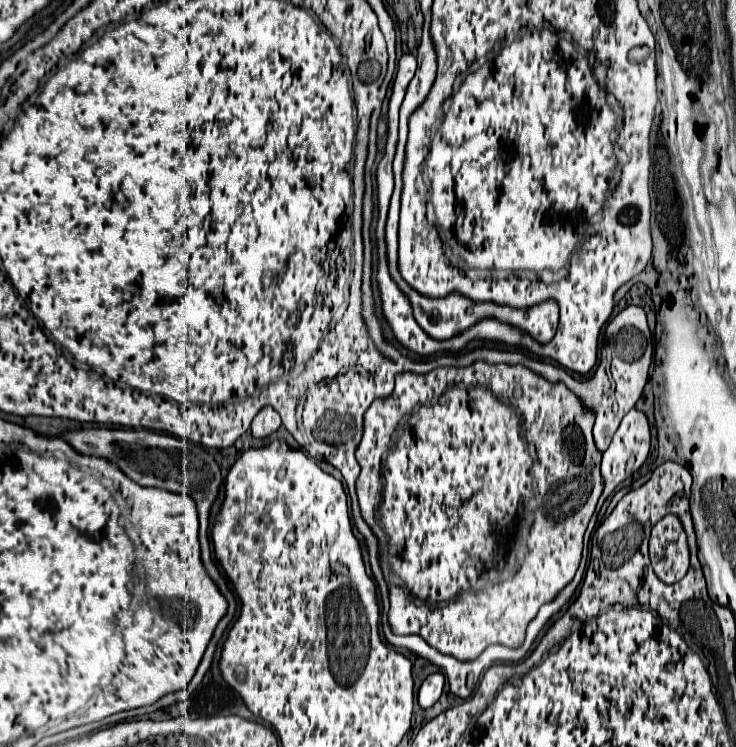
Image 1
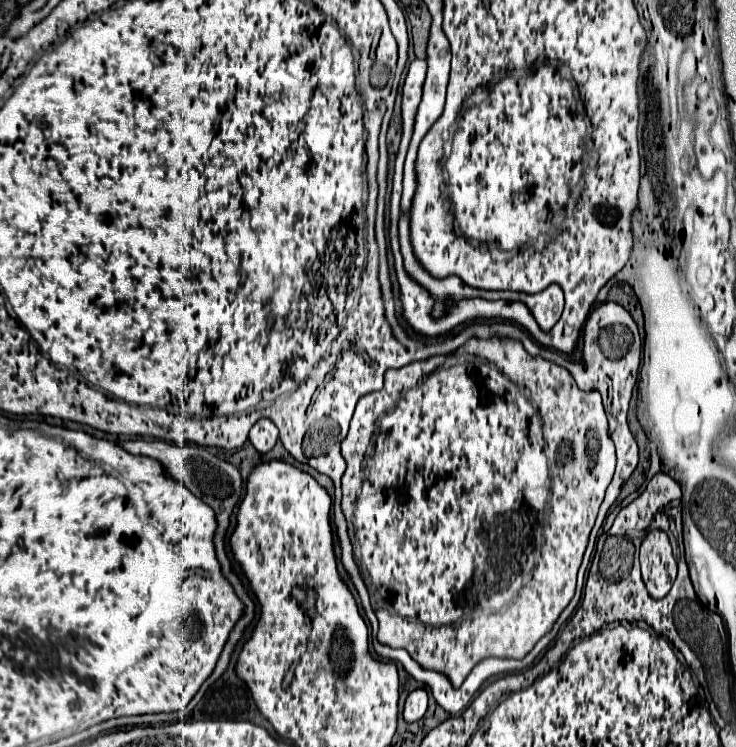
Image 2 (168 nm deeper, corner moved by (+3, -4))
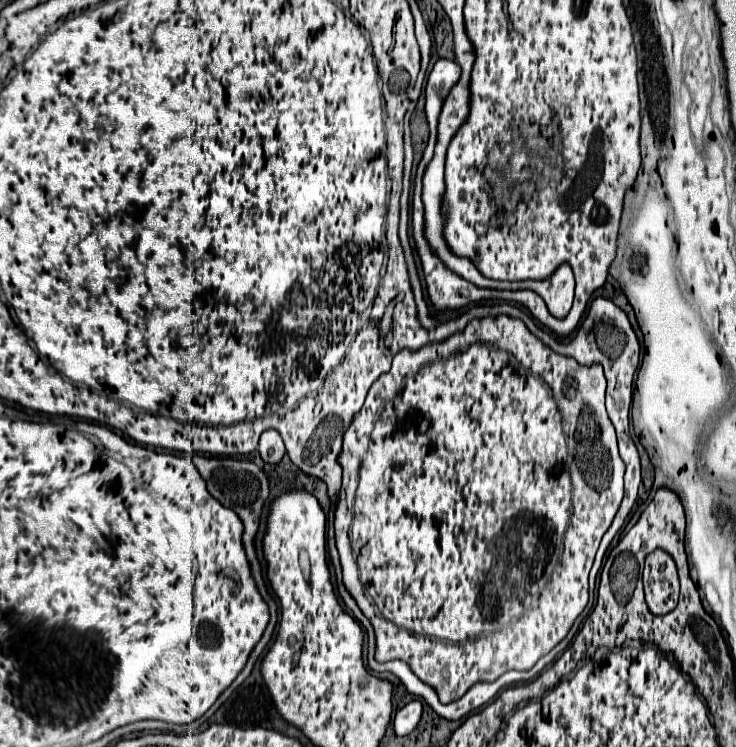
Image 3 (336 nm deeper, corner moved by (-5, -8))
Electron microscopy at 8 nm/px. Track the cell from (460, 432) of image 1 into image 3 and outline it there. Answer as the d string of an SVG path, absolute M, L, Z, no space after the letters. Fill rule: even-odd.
M508 316L474 320L466 326L462 334L454 334L446 342L428 344L421 348L420 352L408 352L408 349L404 349L394 356L388 374L380 376L380 380L374 382L374 388L370 388L364 408L356 414L356 420L352 422L352 426L348 428L344 436L344 448L340 456L344 478L342 478L340 502L336 510L336 522L334 522L343 584L366 617L367 606L376 606L384 614L382 620L374 622L378 662L388 662L394 658L406 660L412 666L414 674L420 680L434 686L440 700L446 704L446 702L462 698L468 692L468 688L480 680L492 682L498 676L502 676L506 670L530 670L544 654L548 654L548 650L552 650L568 634L570 626L588 604L588 572L592 568L598 544L604 532L610 528L612 518L624 494L622 476L624 476L626 465L618 454L616 430L606 414L604 394L606 394L606 378L604 378L600 364L592 368L584 368L574 358L566 358L566 356L552 352L534 334L530 334L530 330L524 326L522 320L508 318ZM435 360L438 362L434 362ZM431 362L432 364L429 364ZM556 392L560 392L558 400L554 398ZM558 412L562 418L558 418ZM562 424L564 424L564 430L562 430ZM566 452L570 456L570 474L566 466ZM570 476L572 476L572 482L570 482ZM570 510L572 510L572 516L570 516ZM568 520L570 520L570 526L568 526ZM562 536L564 536L564 552L562 552ZM352 548L358 550L358 556L354 555ZM365 594L368 594L374 603ZM442 640L462 642L466 646L442 646L438 644Z

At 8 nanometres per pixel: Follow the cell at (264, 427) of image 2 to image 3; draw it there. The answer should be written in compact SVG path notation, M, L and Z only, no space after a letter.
M266 430L262 436L260 436L260 444L258 444L258 452L262 456L264 462L268 464L276 464L282 460L284 456L284 442L282 442L282 436L276 432L276 430Z

